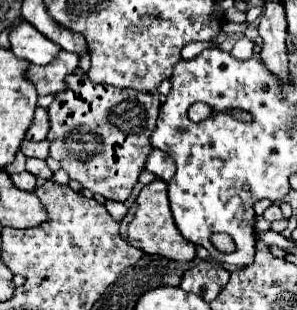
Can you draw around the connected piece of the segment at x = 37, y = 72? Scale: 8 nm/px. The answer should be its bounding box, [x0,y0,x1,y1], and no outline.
[27,50,79,96]

